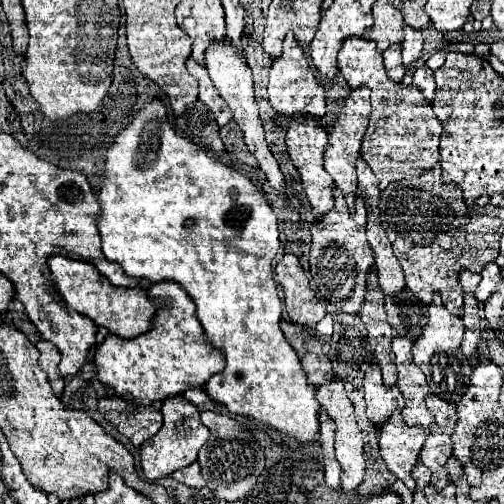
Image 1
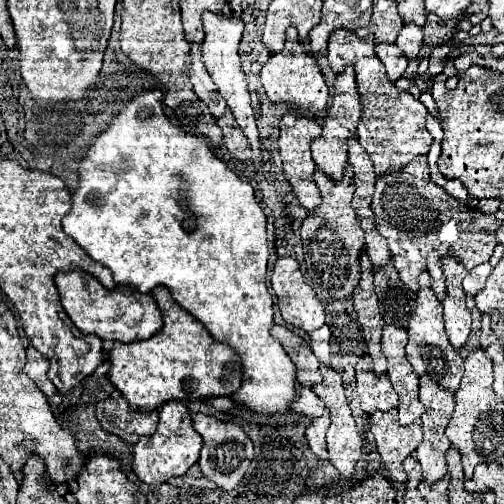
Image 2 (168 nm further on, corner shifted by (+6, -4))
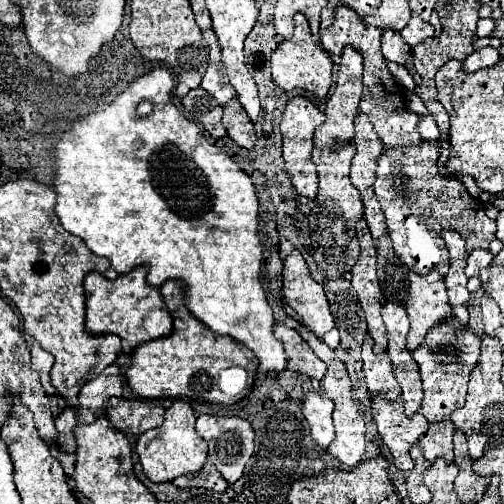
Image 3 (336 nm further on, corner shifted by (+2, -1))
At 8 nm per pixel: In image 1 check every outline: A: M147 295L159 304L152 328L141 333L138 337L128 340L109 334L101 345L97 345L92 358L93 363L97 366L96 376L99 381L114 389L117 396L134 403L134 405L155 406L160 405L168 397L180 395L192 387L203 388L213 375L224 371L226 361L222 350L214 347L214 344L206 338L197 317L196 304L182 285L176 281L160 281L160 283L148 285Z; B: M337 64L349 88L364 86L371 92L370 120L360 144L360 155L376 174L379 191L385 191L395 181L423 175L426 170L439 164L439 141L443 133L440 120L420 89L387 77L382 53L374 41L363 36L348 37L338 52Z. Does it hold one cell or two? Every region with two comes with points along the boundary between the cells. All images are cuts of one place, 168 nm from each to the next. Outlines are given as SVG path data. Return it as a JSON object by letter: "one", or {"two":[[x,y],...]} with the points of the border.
{"A":"one","B":"one"}

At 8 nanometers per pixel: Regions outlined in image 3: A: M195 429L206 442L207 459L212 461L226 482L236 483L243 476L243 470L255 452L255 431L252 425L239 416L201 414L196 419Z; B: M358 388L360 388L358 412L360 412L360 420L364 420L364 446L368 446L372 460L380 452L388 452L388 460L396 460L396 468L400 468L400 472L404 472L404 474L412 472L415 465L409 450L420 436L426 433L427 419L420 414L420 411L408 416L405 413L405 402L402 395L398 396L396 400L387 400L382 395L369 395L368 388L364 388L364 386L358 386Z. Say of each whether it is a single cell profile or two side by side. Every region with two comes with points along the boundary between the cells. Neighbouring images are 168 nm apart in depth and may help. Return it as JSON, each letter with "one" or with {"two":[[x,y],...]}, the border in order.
{"A":"one","B":"one"}

